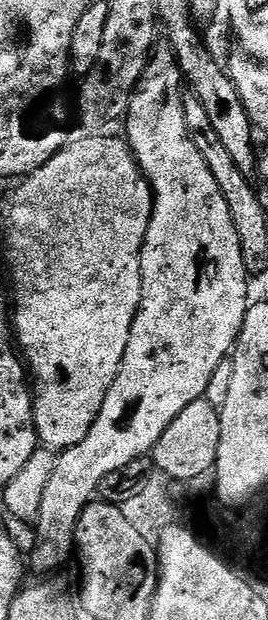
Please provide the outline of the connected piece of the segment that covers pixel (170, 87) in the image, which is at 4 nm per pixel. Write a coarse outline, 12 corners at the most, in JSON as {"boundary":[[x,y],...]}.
{"boundary":[[156,44],[127,99],[151,185],[119,374],[55,458],[35,565],[206,398],[249,308],[229,203]]}

